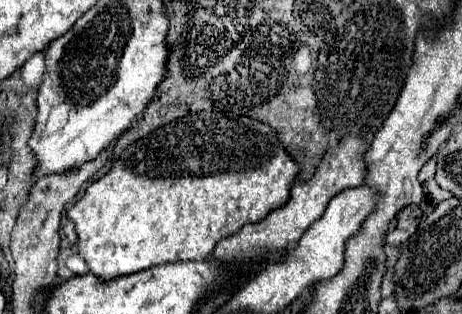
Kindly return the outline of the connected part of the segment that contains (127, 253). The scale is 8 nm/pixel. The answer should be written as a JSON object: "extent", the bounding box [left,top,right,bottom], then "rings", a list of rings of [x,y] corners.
{"extent":[66,111,300,281],"rings":[[[198,111],[194,115],[186,115],[182,119],[176,119],[176,121],[168,123],[166,127],[152,131],[148,137],[138,139],[132,145],[128,145],[124,149],[124,153],[118,157],[118,161],[112,165],[112,169],[104,177],[94,181],[86,189],[84,197],[78,203],[74,203],[68,209],[66,215],[76,225],[78,255],[84,257],[92,275],[96,275],[102,281],[110,281],[110,279],[116,279],[116,277],[122,277],[122,275],[132,275],[132,273],[150,269],[154,265],[164,265],[164,263],[174,263],[174,261],[208,259],[214,251],[214,245],[220,239],[238,233],[242,229],[242,225],[246,225],[246,223],[262,221],[272,209],[282,207],[286,203],[288,195],[290,195],[290,185],[292,185],[294,177],[298,175],[298,171],[300,171],[300,167],[296,165],[296,161],[292,161],[286,155],[284,147],[276,139],[276,131],[270,129],[268,125],[264,125],[256,119],[250,119],[250,117],[232,117],[232,115],[226,115],[226,113],[220,113],[220,111]]]}

